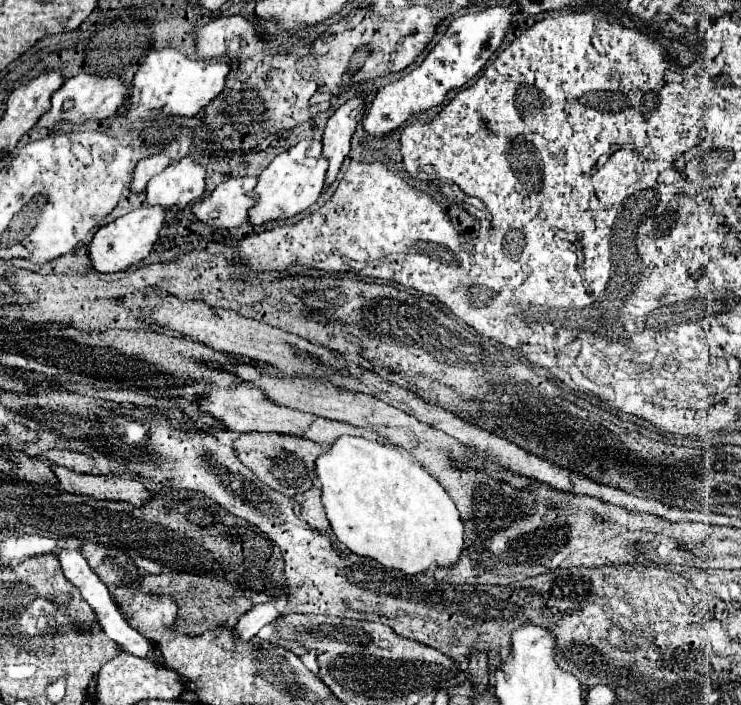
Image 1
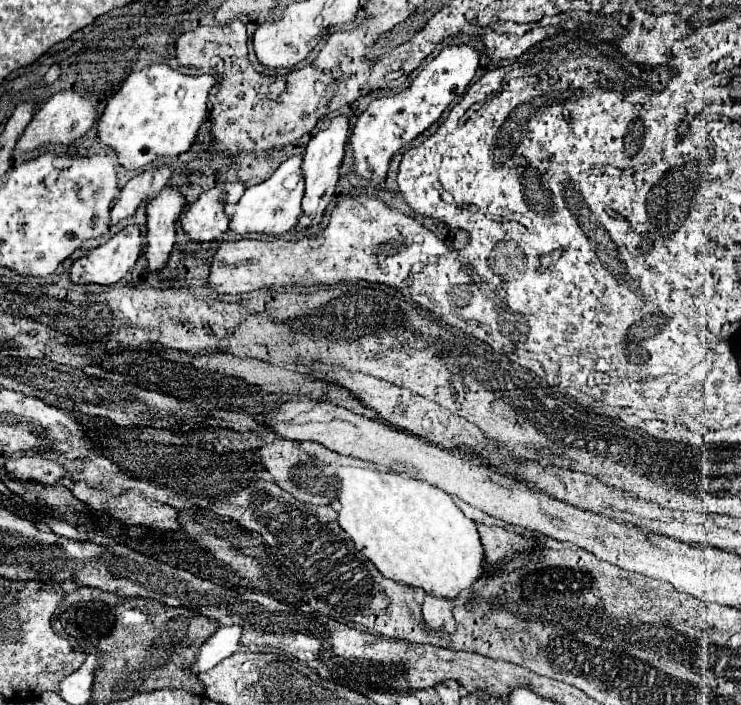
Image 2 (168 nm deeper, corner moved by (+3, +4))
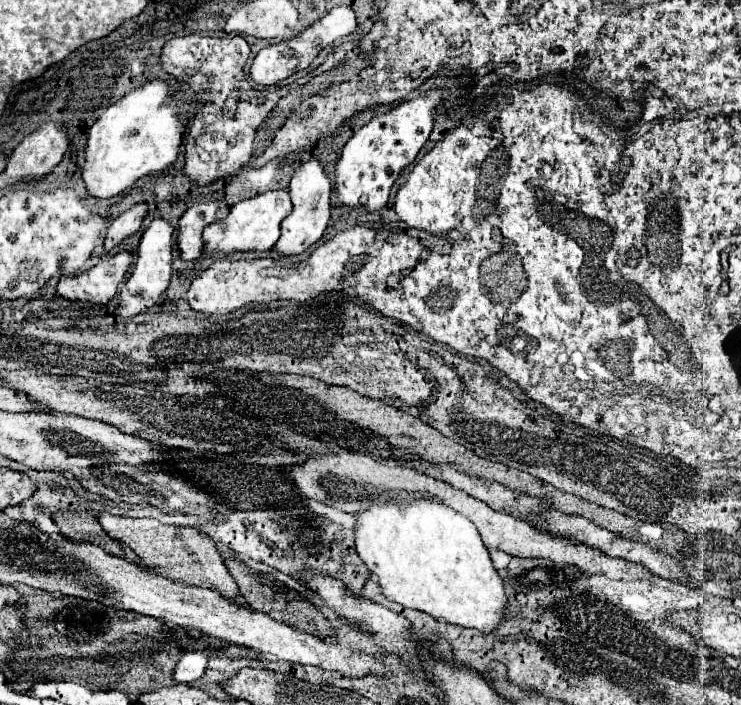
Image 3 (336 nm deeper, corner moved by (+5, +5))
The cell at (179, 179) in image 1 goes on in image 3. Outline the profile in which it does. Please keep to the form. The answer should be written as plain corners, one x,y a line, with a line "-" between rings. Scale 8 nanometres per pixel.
154,218
148,226
148,230
142,234
140,246
138,246
138,260
130,272
130,278
126,280
126,286
120,286
120,302
116,308
116,316
120,318
132,318
136,314
144,314
148,312
160,298
160,294
168,288
170,276
172,276
172,226
162,220
162,218

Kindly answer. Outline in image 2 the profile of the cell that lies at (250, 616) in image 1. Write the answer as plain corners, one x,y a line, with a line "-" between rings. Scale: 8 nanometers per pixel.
222,625
200,649
196,661
192,663
194,673
202,673
206,669
212,669
222,659
230,657
230,653
236,653
242,637
242,625

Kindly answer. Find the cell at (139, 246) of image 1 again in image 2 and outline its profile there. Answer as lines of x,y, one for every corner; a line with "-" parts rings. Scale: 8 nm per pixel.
126,225
122,231
112,235
106,243
98,245
96,249
90,249
86,255
76,259
70,267
70,279
74,283
100,283
100,285
114,285
118,283
130,267
138,261
142,255
142,241
140,241
140,225

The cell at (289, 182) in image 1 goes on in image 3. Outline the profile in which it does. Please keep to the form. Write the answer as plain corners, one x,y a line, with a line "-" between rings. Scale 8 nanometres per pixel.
286,190
266,192
262,196
242,200
230,208
230,214
224,222
210,224
204,228
204,246
202,252
206,256
212,254
234,254
234,252
262,252
270,250
280,238
280,222
292,212
292,202

